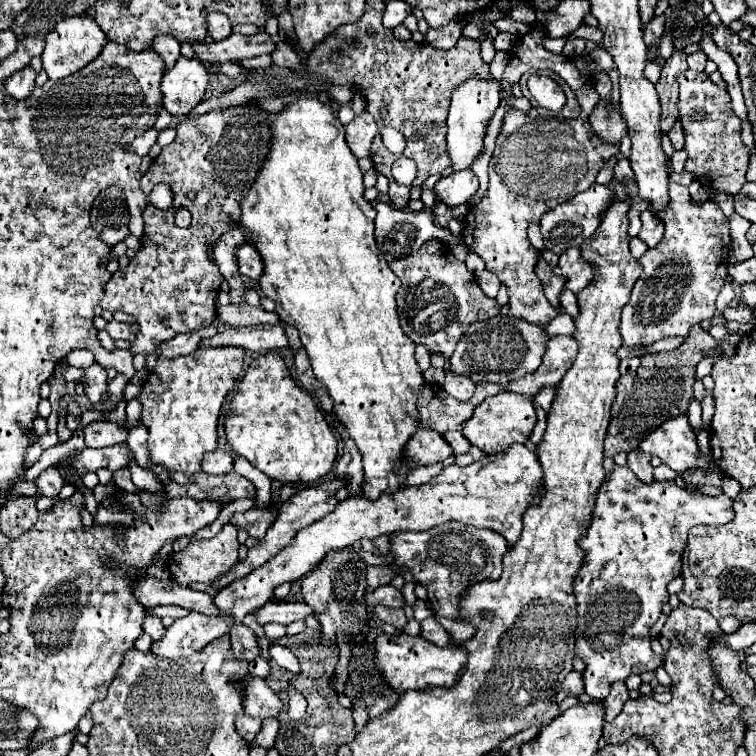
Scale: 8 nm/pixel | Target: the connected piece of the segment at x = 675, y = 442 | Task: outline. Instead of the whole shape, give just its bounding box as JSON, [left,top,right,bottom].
[639,414,707,474]

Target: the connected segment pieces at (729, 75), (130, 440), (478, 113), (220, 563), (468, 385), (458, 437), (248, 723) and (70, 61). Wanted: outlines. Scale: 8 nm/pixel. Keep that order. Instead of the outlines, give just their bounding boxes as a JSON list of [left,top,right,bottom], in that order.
[[701,36,755,154],[127,420,163,476],[447,76,501,170],[167,524,239,586],[443,370,475,402],[445,432,469,456],[235,714,261,744],[41,16,107,80]]

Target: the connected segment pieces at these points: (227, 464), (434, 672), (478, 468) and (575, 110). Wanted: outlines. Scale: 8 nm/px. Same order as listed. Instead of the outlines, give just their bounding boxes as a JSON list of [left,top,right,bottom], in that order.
[[203,448,233,474],[377,632,465,690],[153,444,543,660],[549,72,581,120]]

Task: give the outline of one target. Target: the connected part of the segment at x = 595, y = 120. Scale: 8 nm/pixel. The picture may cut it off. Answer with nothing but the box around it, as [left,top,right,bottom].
[591,102,627,144]

